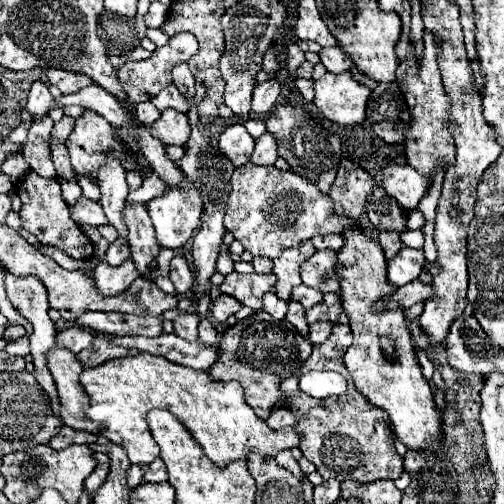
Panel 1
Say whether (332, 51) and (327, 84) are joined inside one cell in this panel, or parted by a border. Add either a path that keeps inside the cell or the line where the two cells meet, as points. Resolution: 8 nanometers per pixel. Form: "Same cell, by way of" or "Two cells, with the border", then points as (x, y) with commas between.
Two cells, with the border (328, 71), (332, 72), (333, 74), (341, 74), (341, 72), (350, 71)

